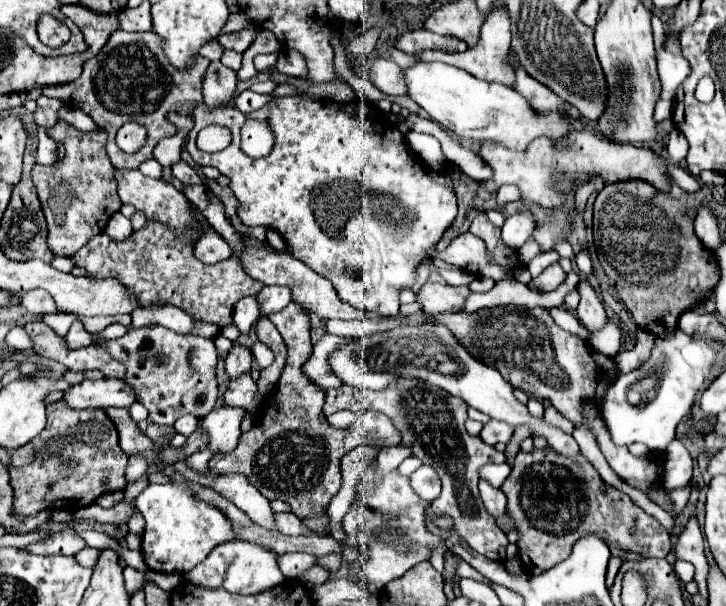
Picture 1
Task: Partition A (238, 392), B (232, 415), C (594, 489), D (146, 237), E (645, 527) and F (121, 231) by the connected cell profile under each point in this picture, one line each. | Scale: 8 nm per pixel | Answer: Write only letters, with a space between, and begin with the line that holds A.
A
B
C E
D
F

